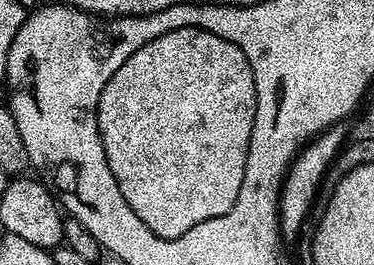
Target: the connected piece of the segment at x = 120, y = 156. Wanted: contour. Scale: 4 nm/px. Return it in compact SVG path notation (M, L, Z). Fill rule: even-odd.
M185 27L176 29L172 33L164 33L164 37L156 37L156 41L148 41L112 77L108 77L108 85L100 93L98 102L98 136L104 145L104 157L108 157L108 169L112 169L112 177L116 177L116 185L120 185L120 193L124 193L124 201L132 205L132 213L165 239L175 239L188 229L200 225L204 221L212 221L212 217L220 217L228 213L236 205L236 196L240 193L240 185L244 185L244 165L250 158L248 157L248 147L252 137L252 125L256 121L256 81L252 77L252 69L232 45L232 41L224 41L224 37L216 37L216 33L202 31L199 27Z

